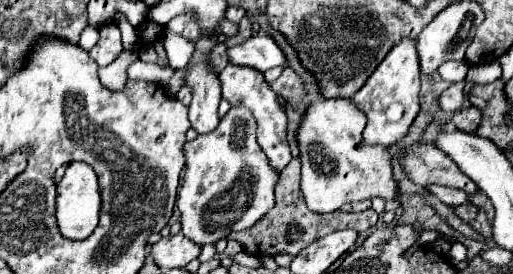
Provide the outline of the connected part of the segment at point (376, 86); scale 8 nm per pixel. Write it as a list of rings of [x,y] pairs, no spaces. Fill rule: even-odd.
[[[402,38],[398,44],[394,44],[394,50],[390,50],[386,58],[378,64],[368,82],[352,96],[352,102],[368,118],[368,124],[364,128],[364,142],[380,146],[392,146],[400,142],[420,110],[418,90],[420,90],[418,50],[414,48],[414,40]]]

